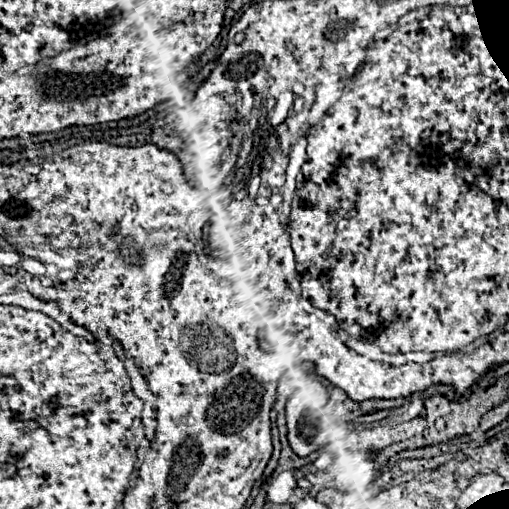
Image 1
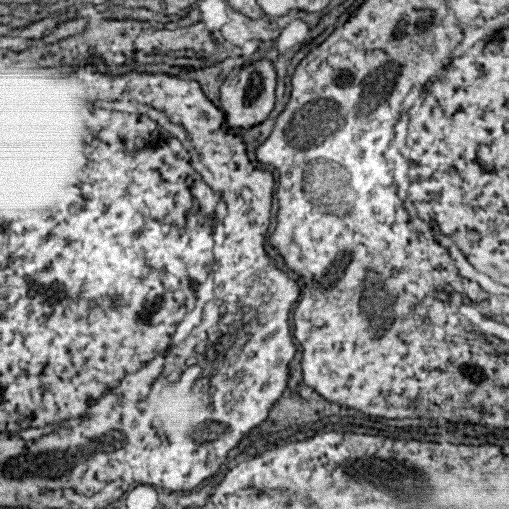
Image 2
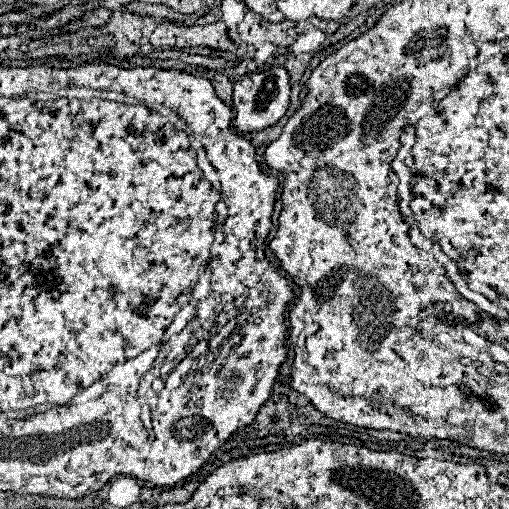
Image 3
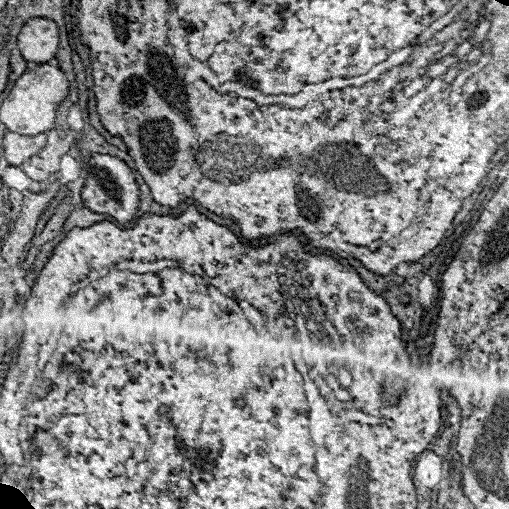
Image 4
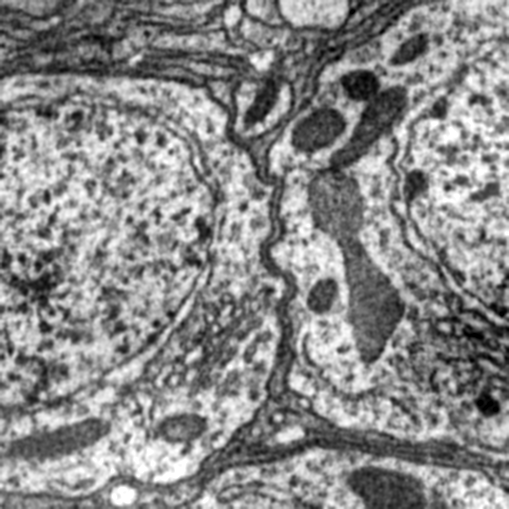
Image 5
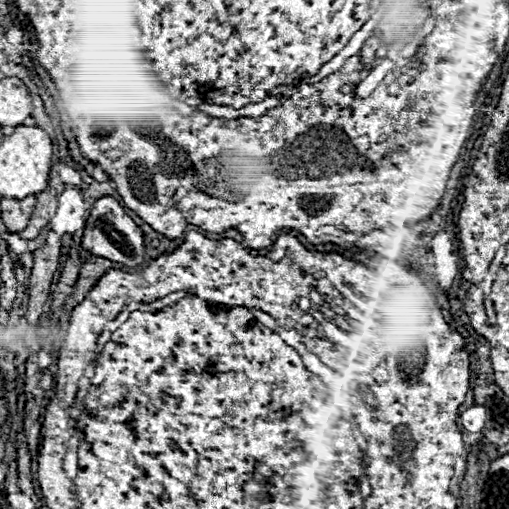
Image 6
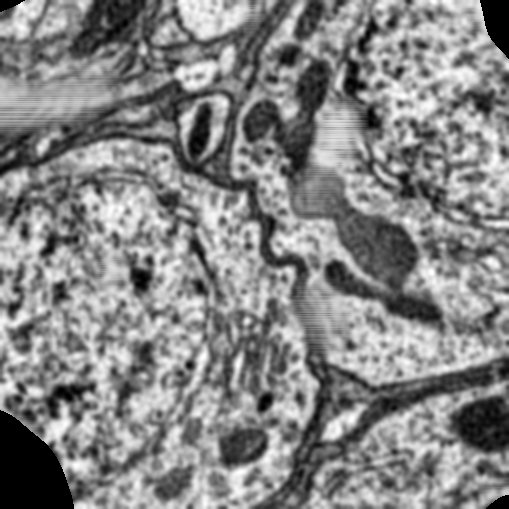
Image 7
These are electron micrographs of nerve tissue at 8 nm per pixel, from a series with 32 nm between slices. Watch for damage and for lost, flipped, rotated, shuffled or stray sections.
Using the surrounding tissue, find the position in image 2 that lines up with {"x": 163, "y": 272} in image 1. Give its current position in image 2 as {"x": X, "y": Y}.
{"x": 348, "y": 270}

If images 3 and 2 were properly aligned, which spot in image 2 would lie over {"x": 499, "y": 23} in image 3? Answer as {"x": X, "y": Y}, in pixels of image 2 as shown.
{"x": 481, "y": 5}

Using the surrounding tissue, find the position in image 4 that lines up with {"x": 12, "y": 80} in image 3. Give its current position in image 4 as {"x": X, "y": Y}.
{"x": 5, "y": 408}

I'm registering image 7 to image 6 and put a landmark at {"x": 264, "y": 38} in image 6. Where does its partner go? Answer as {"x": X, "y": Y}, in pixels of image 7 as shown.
{"x": 448, "y": 142}

